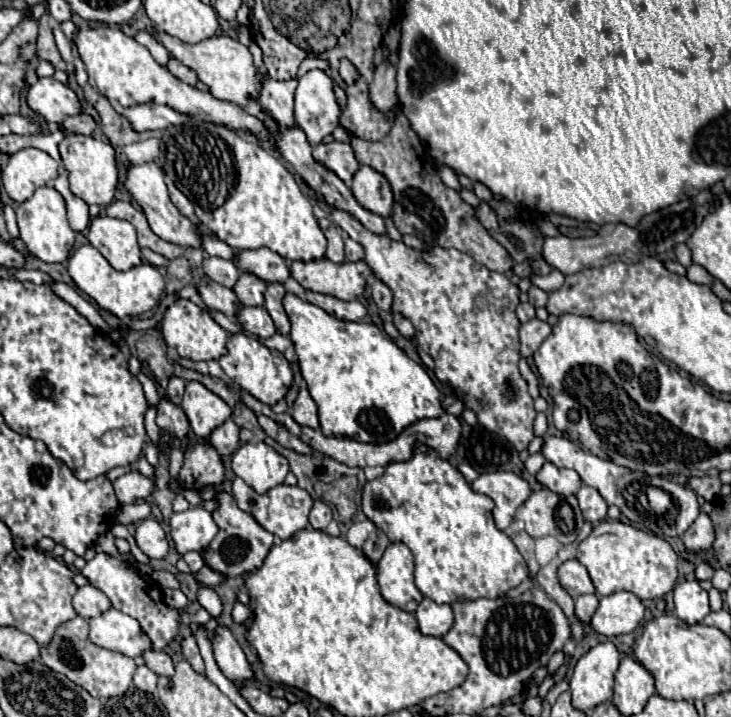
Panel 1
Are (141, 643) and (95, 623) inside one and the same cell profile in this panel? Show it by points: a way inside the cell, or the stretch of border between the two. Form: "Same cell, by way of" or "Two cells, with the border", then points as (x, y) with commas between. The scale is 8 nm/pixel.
Same cell, by way of (130, 646)

